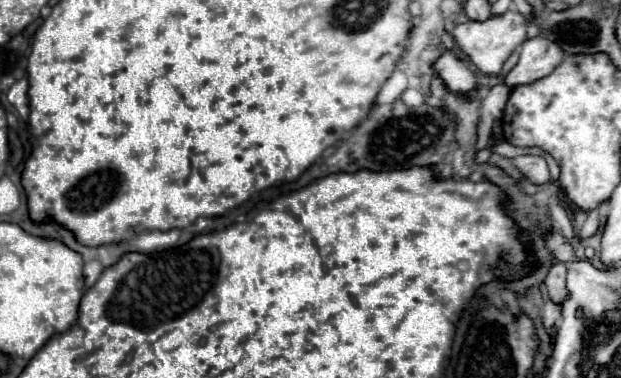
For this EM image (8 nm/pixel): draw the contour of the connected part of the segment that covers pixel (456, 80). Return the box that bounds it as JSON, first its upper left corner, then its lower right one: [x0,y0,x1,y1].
[435,51,477,93]

